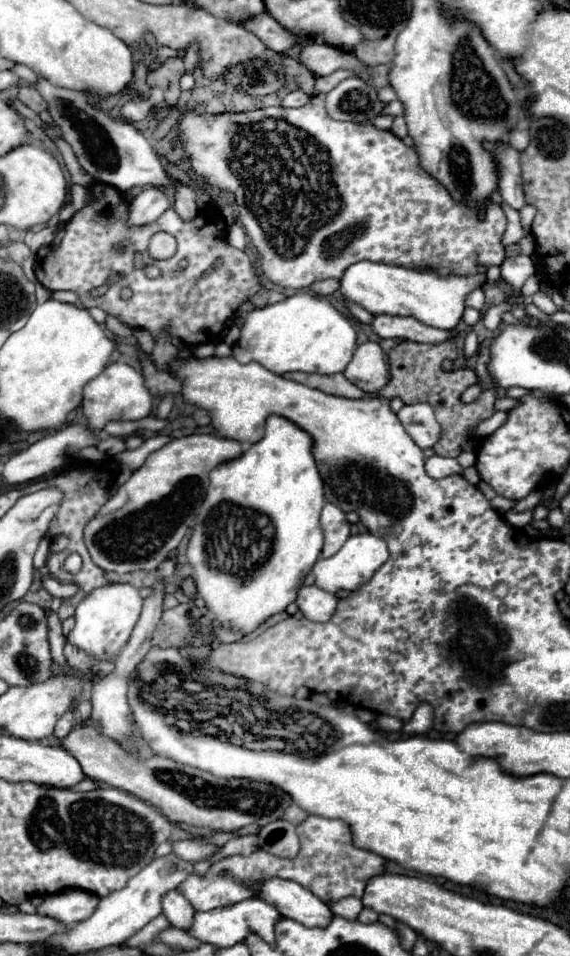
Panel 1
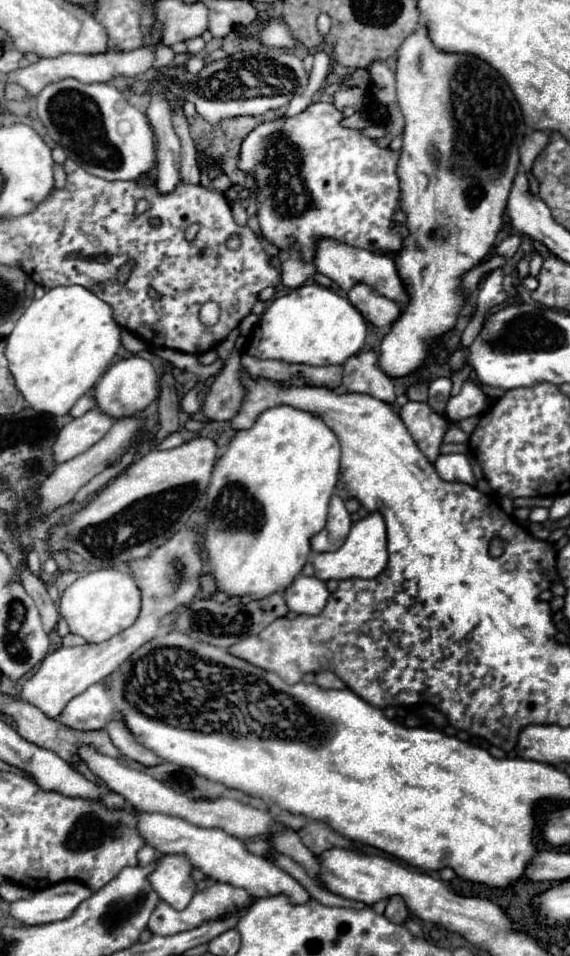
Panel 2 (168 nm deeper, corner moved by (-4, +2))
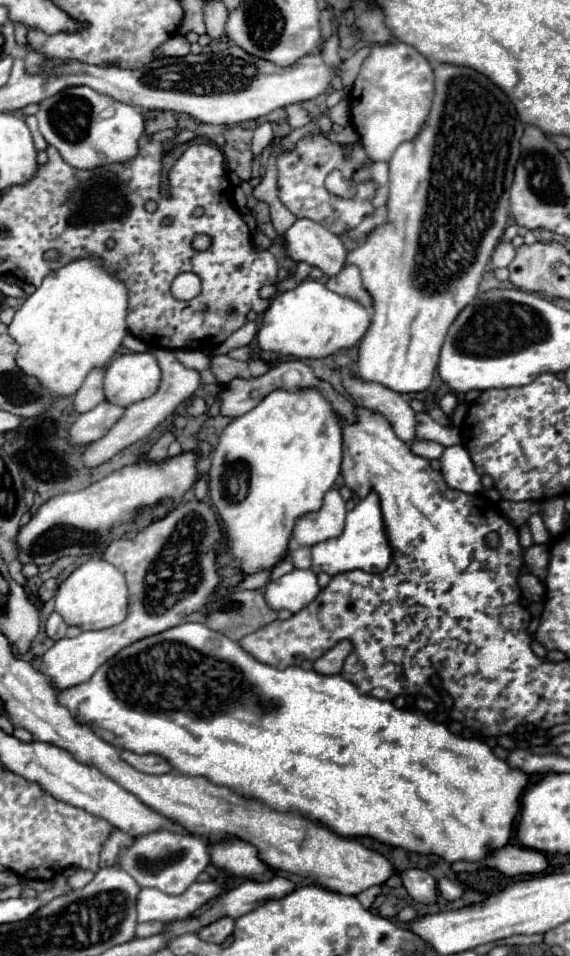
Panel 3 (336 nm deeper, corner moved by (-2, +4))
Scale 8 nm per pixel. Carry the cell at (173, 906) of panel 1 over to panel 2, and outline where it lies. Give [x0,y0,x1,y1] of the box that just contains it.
[147,855,195,911]

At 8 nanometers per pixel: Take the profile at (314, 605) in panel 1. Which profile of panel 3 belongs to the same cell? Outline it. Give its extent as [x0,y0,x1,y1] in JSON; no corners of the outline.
[265,569,321,613]

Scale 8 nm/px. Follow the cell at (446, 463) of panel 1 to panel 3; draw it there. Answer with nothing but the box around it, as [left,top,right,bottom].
[439,445,483,493]

